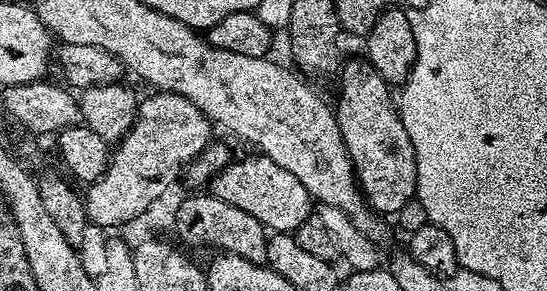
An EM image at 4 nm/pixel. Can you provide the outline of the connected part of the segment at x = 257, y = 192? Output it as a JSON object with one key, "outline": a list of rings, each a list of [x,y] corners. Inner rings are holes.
{"outline":[[[256,156],[230,160],[208,182],[208,192],[223,199],[223,203],[231,203],[231,207],[239,207],[239,211],[247,211],[247,215],[251,215],[266,230],[293,233],[297,226],[311,217],[311,198],[307,187],[303,187],[303,183],[299,183],[299,179],[295,179],[295,175],[291,175],[287,167],[279,167],[279,163],[275,163],[270,157]]]}

